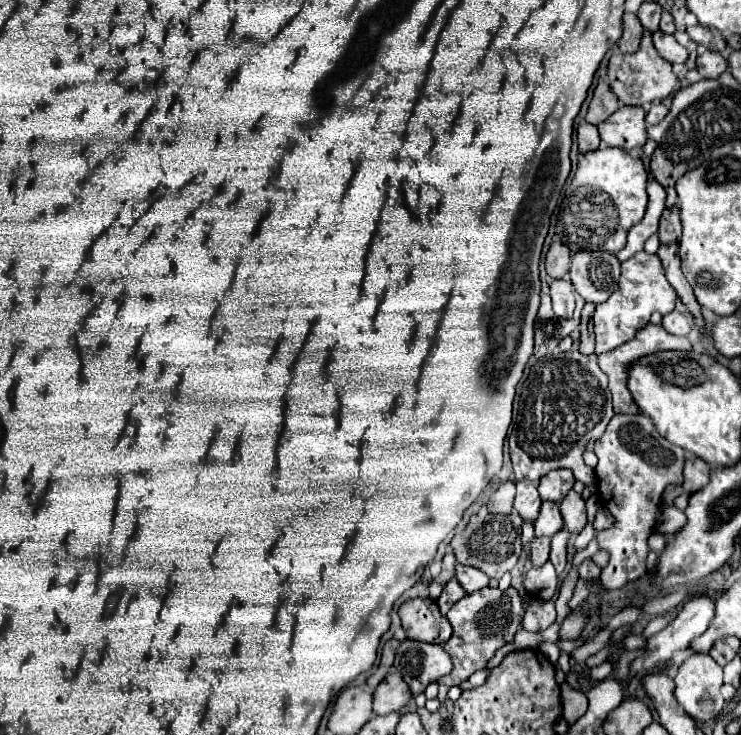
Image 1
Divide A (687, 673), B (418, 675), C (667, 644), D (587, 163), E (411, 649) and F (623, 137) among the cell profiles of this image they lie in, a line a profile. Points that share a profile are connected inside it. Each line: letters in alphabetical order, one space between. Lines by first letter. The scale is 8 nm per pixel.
A
B E
C
D
F

